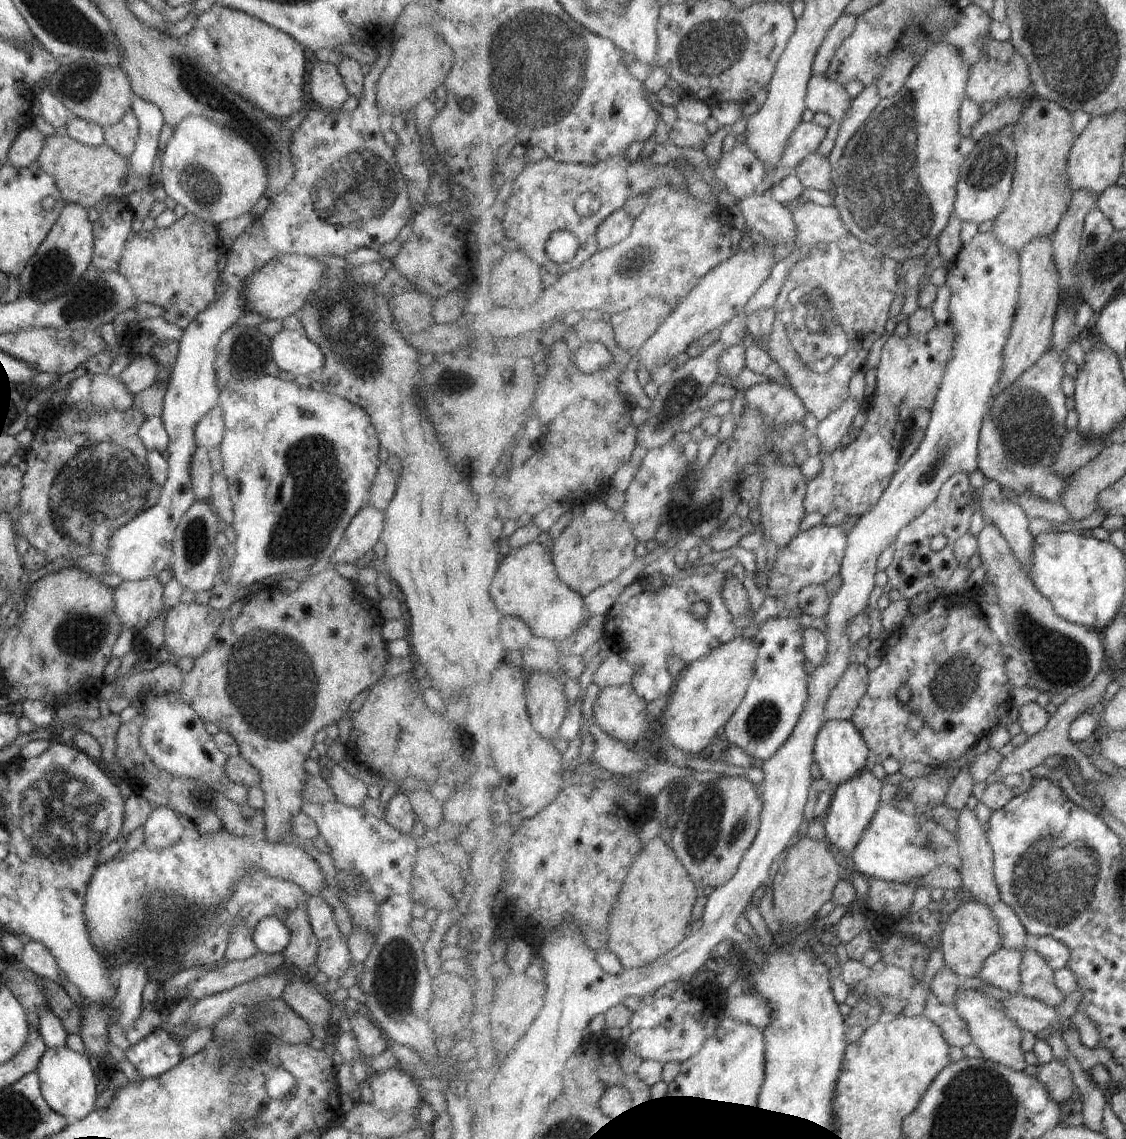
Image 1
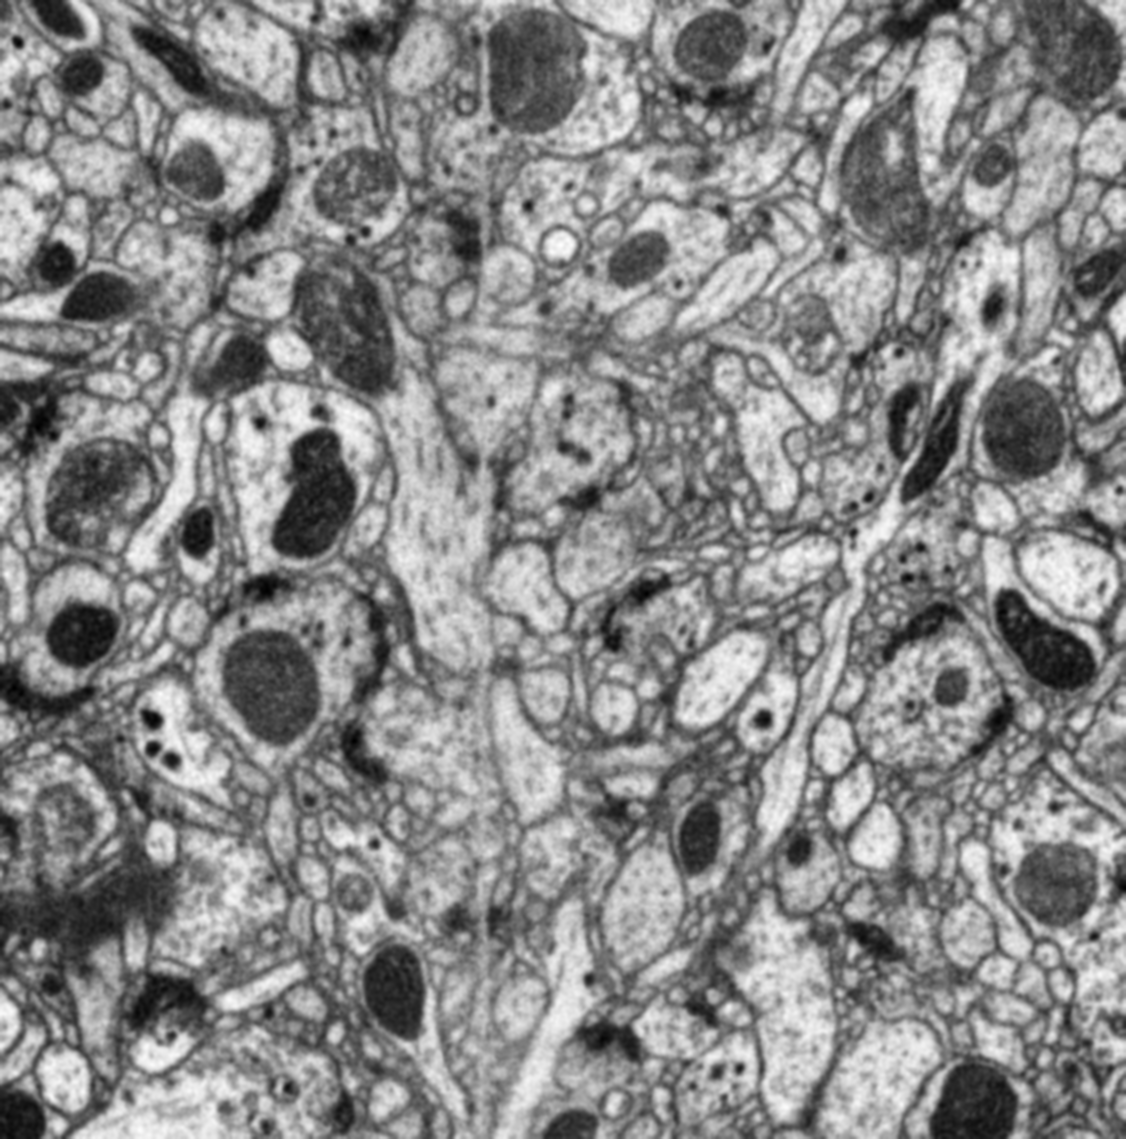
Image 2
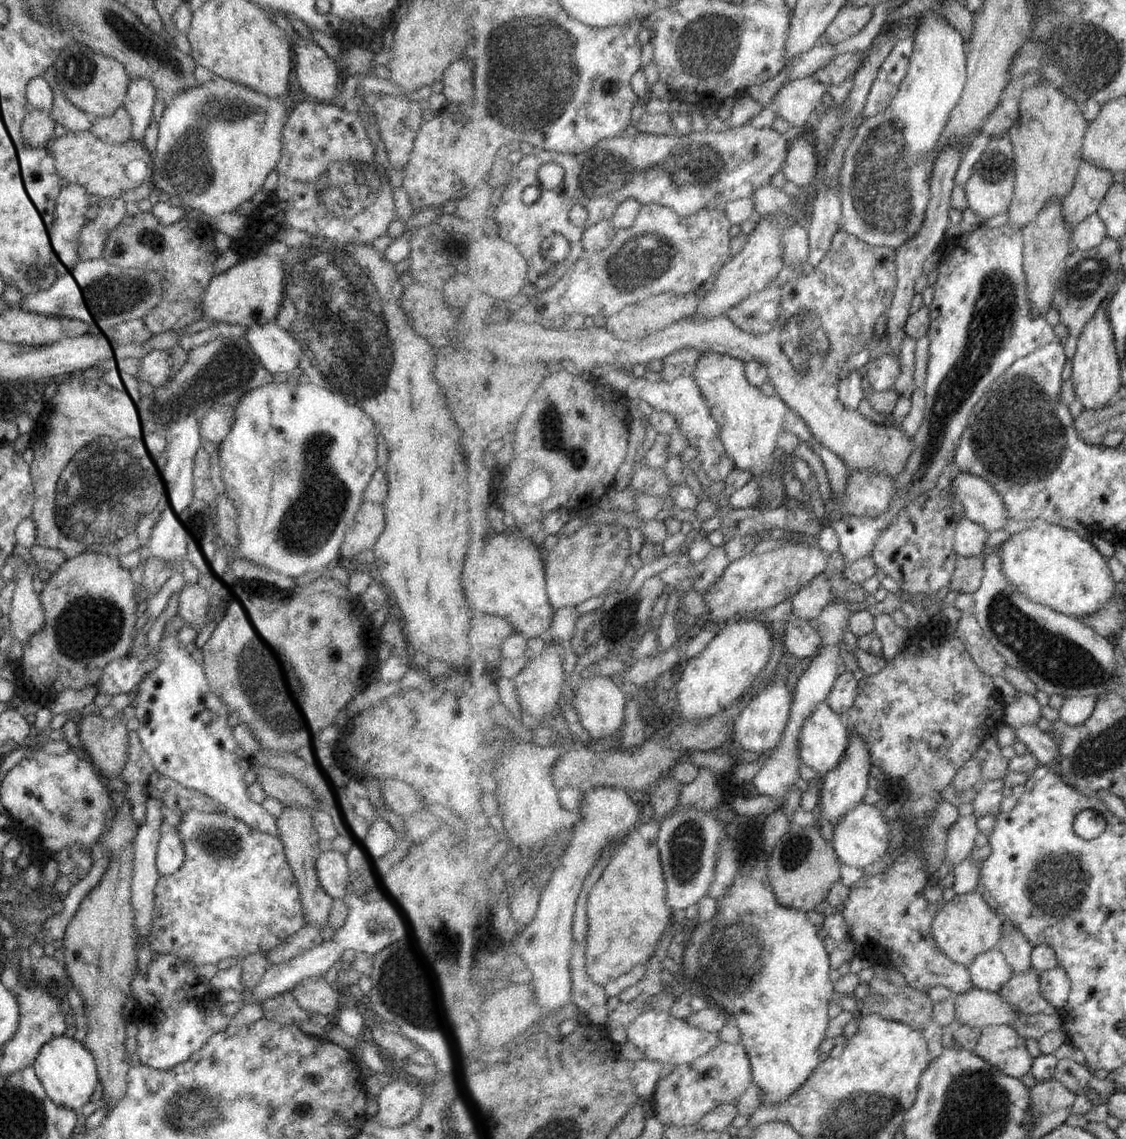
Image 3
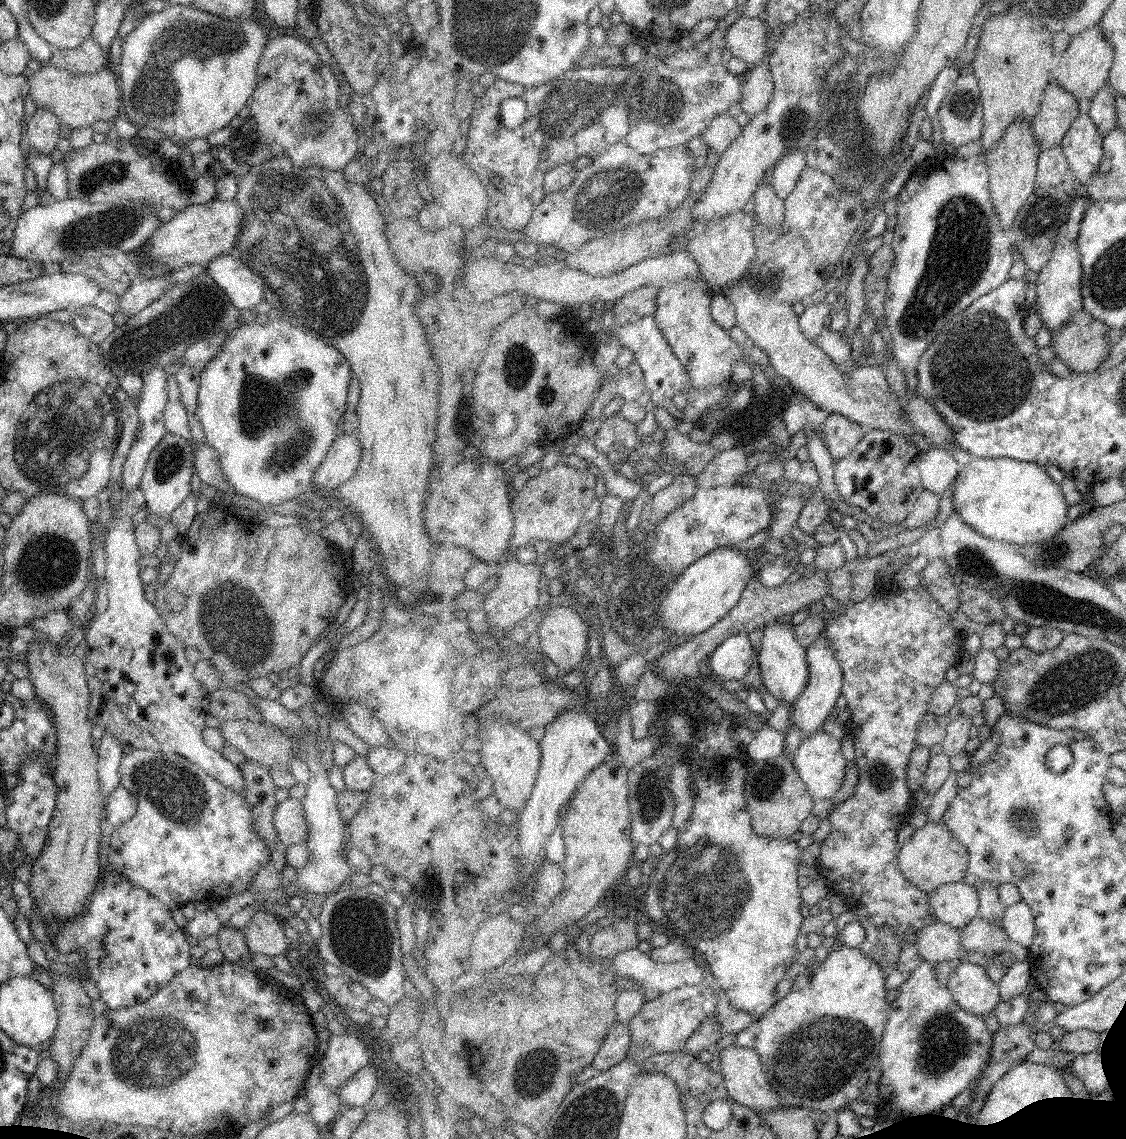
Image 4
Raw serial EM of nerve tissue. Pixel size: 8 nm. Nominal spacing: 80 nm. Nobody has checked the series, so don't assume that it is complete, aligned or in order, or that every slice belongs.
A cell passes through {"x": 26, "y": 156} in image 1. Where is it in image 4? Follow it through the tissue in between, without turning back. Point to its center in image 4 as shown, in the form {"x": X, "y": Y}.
{"x": 12, "y": 57}

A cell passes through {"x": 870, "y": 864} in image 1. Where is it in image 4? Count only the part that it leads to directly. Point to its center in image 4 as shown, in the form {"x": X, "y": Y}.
{"x": 818, "y": 758}

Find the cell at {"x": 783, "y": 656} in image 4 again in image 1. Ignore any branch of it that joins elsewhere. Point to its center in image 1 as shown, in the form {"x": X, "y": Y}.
{"x": 841, "y": 751}

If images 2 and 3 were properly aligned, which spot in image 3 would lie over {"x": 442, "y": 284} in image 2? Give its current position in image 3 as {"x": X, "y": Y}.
{"x": 436, "y": 287}

